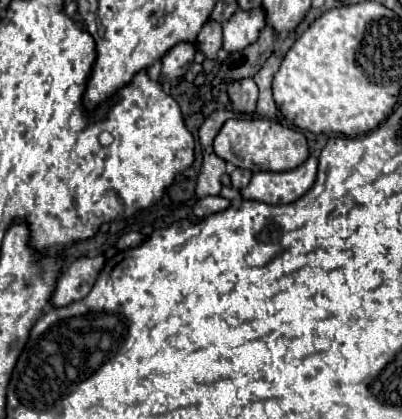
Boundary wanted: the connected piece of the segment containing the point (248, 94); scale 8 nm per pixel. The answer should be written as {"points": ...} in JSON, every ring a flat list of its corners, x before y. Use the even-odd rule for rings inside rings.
{"points":[[237,79,225,85,235,113,253,113,257,103,257,85,253,79]]}

